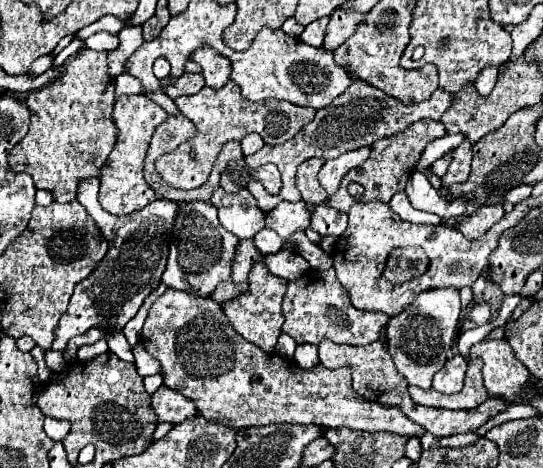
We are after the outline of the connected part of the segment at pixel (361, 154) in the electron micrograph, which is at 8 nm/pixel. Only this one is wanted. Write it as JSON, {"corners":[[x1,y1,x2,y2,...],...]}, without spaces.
{"corners":[[365,146,365,148,357,148,353,152,345,152,345,154,341,154,335,160,327,160,325,166,319,172,321,186,327,190,327,194,335,194,337,188,339,188,339,184,341,184,341,180,343,180,343,176,351,168,361,166,367,158,369,158,369,148]]}

